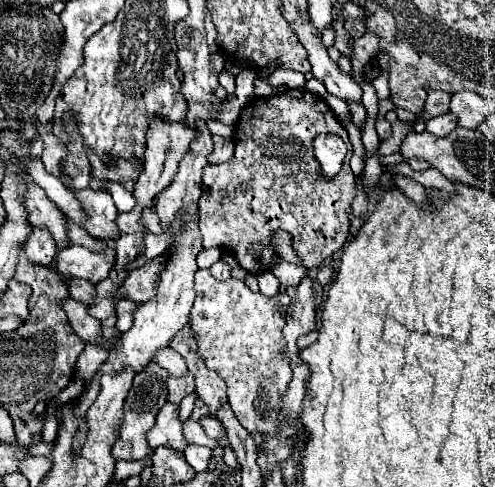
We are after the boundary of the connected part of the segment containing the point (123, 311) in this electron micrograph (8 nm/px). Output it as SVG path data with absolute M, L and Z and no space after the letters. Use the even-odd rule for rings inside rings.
M117 301L115 303L115 315L117 315L117 323L115 327L119 329L119 333L125 333L129 329L129 325L133 323L133 307L137 307L135 301Z

